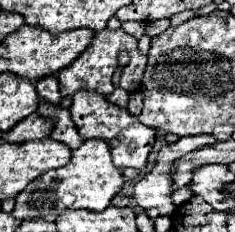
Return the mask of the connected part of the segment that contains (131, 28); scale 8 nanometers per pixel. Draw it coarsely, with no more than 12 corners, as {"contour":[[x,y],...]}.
{"contour":[[123,22],[121,28],[139,40],[145,34],[146,23]]}

